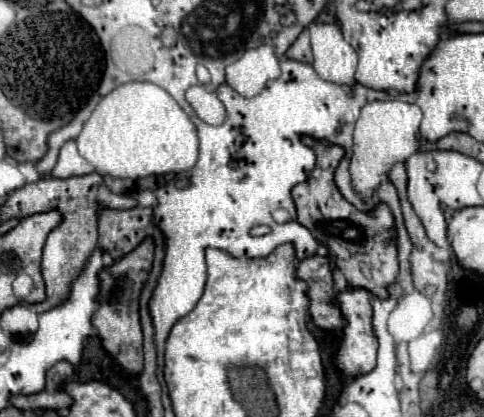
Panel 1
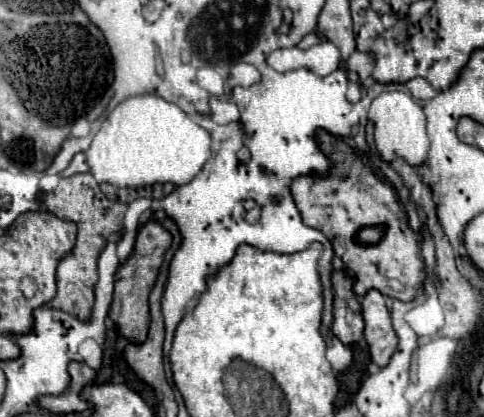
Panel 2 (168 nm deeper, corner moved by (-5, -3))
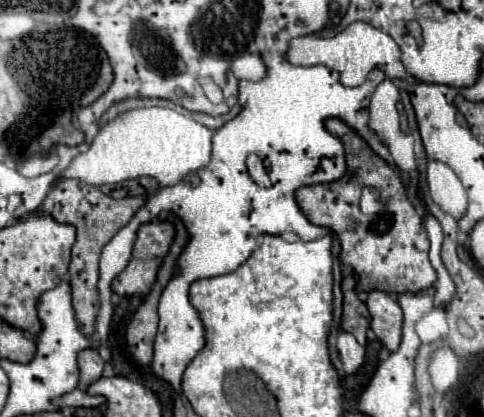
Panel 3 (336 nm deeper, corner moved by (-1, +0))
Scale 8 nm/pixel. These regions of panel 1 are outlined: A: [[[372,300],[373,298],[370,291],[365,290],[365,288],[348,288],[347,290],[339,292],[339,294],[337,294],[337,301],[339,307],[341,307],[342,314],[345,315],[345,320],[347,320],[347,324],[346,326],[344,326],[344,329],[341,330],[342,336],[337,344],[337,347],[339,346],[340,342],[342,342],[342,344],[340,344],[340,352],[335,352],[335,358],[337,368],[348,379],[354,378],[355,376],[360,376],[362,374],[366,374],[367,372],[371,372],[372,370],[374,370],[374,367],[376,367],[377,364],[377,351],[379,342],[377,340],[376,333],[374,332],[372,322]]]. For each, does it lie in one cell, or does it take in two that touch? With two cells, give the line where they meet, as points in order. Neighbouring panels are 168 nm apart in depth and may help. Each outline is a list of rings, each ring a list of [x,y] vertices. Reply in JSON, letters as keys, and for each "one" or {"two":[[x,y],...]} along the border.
{"A":"one"}

